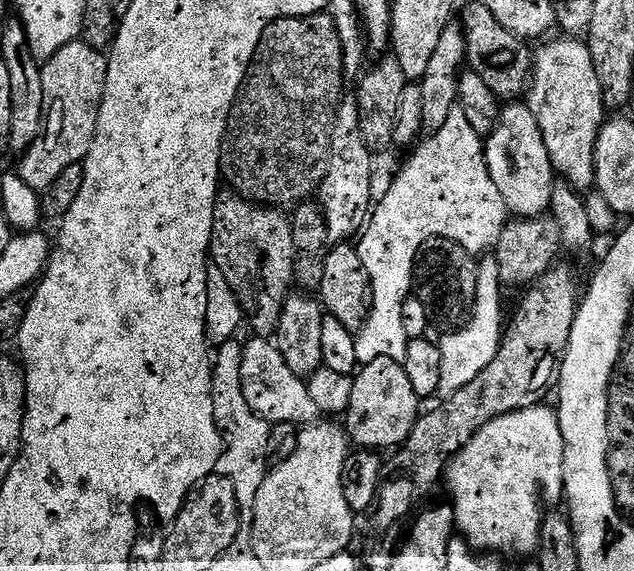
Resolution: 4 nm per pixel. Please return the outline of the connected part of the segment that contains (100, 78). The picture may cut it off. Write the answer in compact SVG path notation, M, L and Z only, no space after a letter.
M83 39L70 42L54 54L42 68L44 91L44 131L42 142L31 144L19 157L18 174L26 186L44 193L69 166L81 163L88 156L98 126L98 110L104 101L108 56L92 48Z

